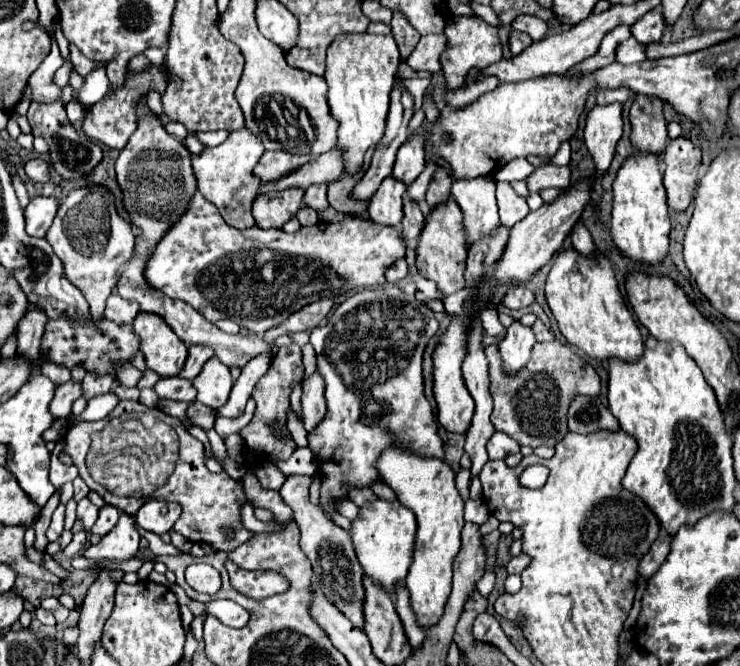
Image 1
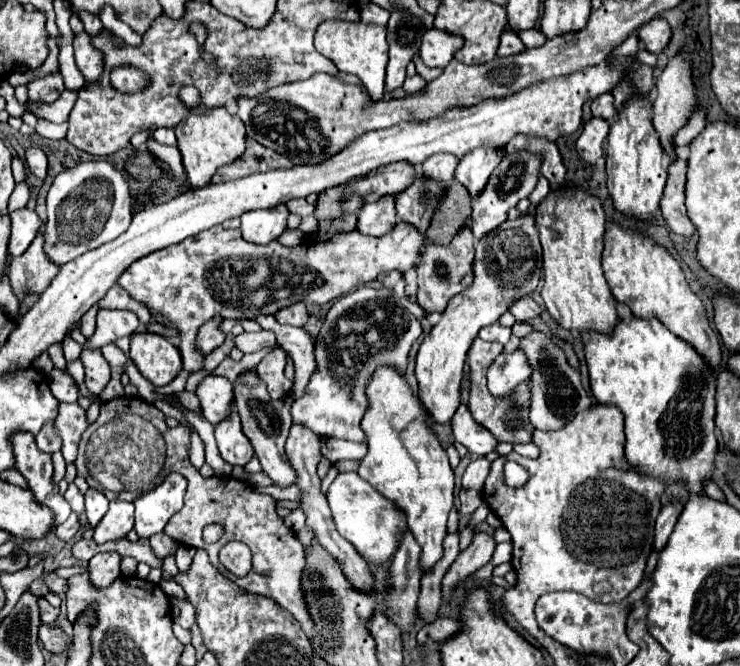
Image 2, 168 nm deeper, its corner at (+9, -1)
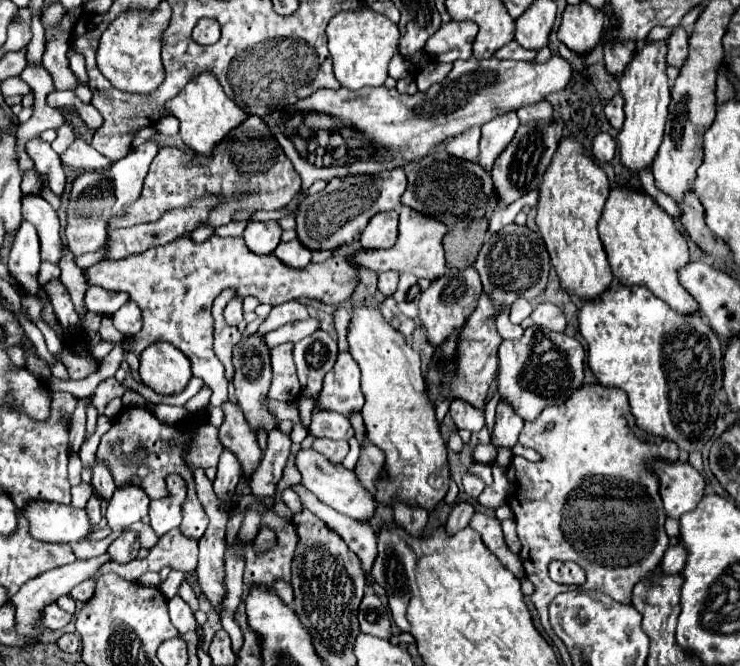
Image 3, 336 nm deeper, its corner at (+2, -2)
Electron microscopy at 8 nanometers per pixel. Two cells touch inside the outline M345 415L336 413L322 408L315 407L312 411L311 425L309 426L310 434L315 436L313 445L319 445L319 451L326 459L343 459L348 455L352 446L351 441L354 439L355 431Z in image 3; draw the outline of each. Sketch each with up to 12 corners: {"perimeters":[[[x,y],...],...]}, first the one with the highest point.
{"perimeters":[[[315,407],[310,434],[351,442],[355,431],[345,415]],[[316,438],[313,445],[326,459],[343,459],[351,442]]]}

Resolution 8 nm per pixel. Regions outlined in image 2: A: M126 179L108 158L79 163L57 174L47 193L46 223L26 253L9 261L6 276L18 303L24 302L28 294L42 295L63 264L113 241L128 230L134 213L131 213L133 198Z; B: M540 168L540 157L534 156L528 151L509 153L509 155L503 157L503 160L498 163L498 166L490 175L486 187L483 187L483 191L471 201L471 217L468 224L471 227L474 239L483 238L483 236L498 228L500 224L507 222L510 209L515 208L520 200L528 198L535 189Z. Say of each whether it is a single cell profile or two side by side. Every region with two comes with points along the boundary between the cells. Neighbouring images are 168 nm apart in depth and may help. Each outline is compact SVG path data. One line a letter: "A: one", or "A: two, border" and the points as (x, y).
A: two, border (42, 230), (44, 252), (59, 266)
B: one

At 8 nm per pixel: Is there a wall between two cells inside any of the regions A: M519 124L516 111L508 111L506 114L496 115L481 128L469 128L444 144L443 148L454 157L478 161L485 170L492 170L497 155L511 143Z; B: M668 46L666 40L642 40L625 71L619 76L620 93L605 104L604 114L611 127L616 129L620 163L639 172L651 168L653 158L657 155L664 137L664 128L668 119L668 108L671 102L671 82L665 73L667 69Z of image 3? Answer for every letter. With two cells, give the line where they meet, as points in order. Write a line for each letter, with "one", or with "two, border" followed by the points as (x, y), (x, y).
A: two, border (481, 128), (478, 144), (477, 160)
B: two, border (619, 94), (623, 99), (624, 115), (619, 132)

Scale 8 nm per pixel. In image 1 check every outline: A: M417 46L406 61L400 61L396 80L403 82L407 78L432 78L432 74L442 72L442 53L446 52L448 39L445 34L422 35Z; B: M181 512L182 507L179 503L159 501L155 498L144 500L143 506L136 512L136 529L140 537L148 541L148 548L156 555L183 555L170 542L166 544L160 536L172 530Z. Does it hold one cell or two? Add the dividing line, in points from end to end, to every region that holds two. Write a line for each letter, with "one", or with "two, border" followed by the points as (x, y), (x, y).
A: two, border (406, 61), (412, 69), (417, 71), (427, 70), (431, 74)
B: two, border (136, 526), (154, 532), (159, 536)

